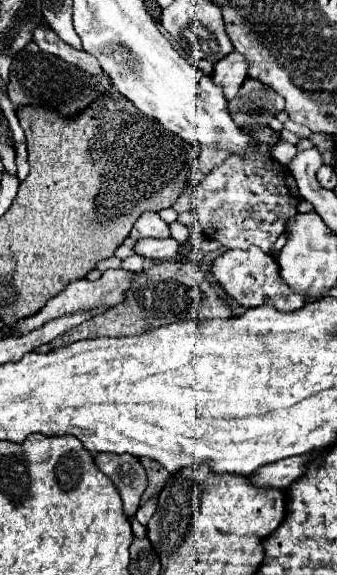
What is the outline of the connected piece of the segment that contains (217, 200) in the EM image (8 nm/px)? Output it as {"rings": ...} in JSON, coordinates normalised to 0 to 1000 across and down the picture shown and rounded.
{"rings":[[[736,263],[736,270],[677,273],[659,287],[611,301],[611,308],[570,329],[570,339],[570,370],[588,391],[599,395],[611,416],[635,416],[671,433],[730,433],[742,426],[760,426],[801,443],[813,440],[807,430],[819,416],[849,402],[855,388],[884,370],[884,353],[896,350],[890,332],[878,325],[878,311],[866,311],[866,301],[801,270],[760,270],[760,263]]]}

